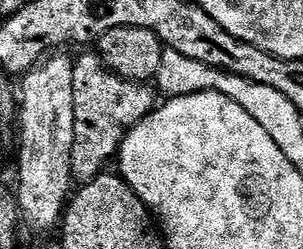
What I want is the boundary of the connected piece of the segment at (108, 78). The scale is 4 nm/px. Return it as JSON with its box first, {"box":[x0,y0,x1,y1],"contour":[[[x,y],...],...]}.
{"box":[72,54,158,185],"contour":[[[99,54],[75,56],[74,69],[74,149],[72,150],[72,178],[83,185],[94,177],[105,174],[108,162],[115,160],[120,153],[120,146],[134,125],[141,123],[157,106],[158,95],[148,83],[135,83],[118,77],[110,70]]]}

